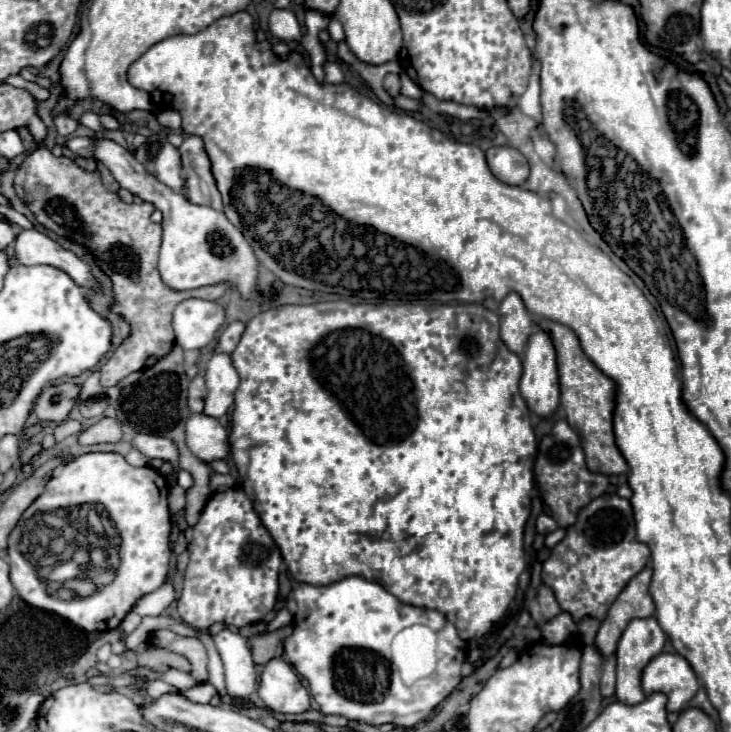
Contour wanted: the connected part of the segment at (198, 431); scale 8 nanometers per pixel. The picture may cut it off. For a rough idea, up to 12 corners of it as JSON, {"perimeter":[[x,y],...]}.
{"perimeter":[[205,414],[187,420],[187,446],[203,462],[227,460],[229,438]]}

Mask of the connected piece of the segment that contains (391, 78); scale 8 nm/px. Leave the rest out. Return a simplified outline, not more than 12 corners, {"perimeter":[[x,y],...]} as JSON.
{"perimeter":[[397,74],[385,76],[385,90],[399,96],[401,82]]}

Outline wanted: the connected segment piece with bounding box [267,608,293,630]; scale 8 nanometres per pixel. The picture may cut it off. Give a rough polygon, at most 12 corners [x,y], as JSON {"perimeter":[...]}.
{"perimeter":[[281,608],[267,630],[277,630],[291,624],[293,614]]}

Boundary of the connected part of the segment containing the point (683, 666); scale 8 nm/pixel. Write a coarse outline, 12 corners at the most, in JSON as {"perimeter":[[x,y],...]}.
{"perimeter":[[659,654],[641,676],[645,696],[661,692],[667,710],[695,696],[699,682],[679,654]]}

